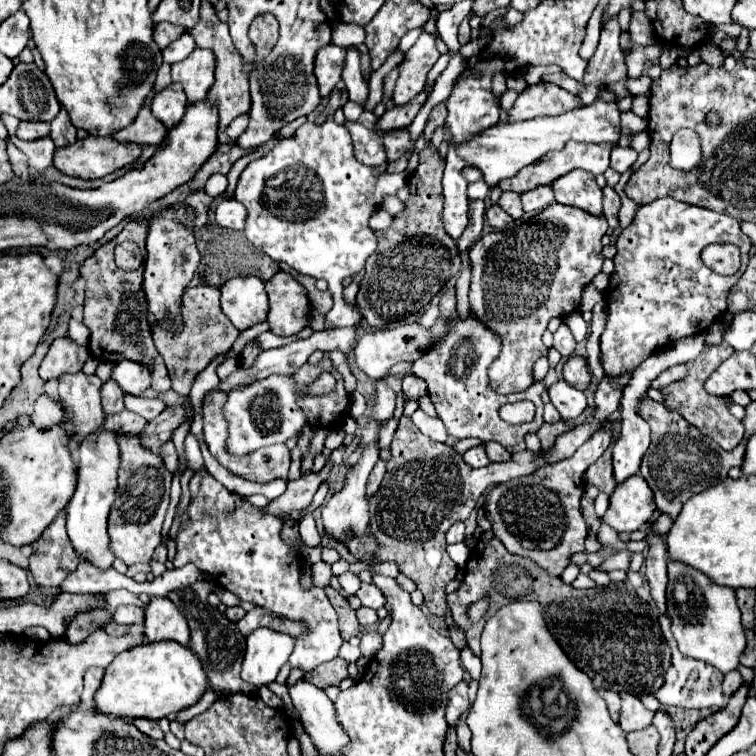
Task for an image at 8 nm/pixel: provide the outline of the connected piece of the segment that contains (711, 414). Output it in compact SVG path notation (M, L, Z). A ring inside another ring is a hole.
M726 342L718 344L718 346L710 346L706 344L706 348L702 350L702 356L698 356L696 360L690 360L688 362L688 376L684 380L678 380L678 382L672 382L668 386L662 386L660 392L666 394L666 406L670 410L678 410L682 412L682 416L694 424L698 430L702 430L704 434L708 434L716 444L720 444L724 450L732 450L744 436L744 426L738 418L734 418L726 404L716 398L716 396L710 396L706 390L704 390L704 382L706 378L724 362L732 356L734 348L730 348Z

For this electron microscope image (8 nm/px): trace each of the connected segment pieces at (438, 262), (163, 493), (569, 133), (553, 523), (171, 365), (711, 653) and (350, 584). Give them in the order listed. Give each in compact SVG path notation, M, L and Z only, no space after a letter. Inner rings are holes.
M430 148L420 152L420 166L408 176L410 198L406 208L394 216L388 230L376 232L378 248L366 260L364 278L356 296L362 318L376 328L398 322L422 310L442 286L460 272L460 254L456 242L446 234L442 224L442 172L444 160Z
M120 434L122 440L118 440L122 448L122 464L118 470L118 492L116 492L116 502L112 506L110 518L108 518L108 536L110 536L110 550L114 552L116 558L120 558L126 566L132 566L136 562L150 562L156 546L160 544L160 530L162 522L168 510L170 502L170 482L172 474L166 470L162 458L150 450L146 450L138 436L134 434Z
M594 100L590 106L576 108L574 112L566 112L564 116L556 118L538 118L538 120L526 120L526 122L506 122L490 126L478 134L474 134L470 140L454 142L454 138L448 140L448 148L452 148L464 162L474 164L482 170L484 180L488 186L496 186L498 180L516 176L524 166L540 160L546 152L562 148L568 140L576 142L612 142L618 144L622 136L620 126L620 110L616 102L604 102Z
M602 428L594 432L594 436L582 444L572 458L540 468L530 476L514 478L488 492L484 504L486 518L492 522L494 536L506 546L508 552L534 560L552 576L562 574L562 570L568 566L570 554L584 552L588 528L580 512L580 498L584 492L582 474L604 454L610 442L612 430Z
M212 286L186 288L180 302L180 316L182 316L182 328L176 332L174 328L162 328L160 322L154 322L152 340L168 366L172 378L172 390L180 396L188 396L196 376L210 364L214 356L226 354L232 348L240 330L234 328L234 324L230 324L228 316L222 312L220 292L218 288Z
M668 562L668 616L672 620L672 634L684 656L702 660L718 668L722 674L736 670L740 656L746 650L746 634L742 614L736 604L734 590L728 586L714 586L708 576L686 568L686 564Z
M352 572L340 574L340 576L338 576L338 582L340 582L340 586L344 588L344 592L346 592L348 596L354 596L354 594L358 592L358 588L360 588L360 578L358 578L356 574L352 574Z

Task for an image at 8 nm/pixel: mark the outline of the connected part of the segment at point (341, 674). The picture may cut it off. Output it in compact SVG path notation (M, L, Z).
M334 658L326 664L320 664L318 668L310 670L304 678L312 684L316 684L318 688L328 688L328 686L338 686L344 678L348 676L346 670L346 660L342 658Z

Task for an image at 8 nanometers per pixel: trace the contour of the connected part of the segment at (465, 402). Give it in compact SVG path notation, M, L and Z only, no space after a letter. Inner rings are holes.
M458 312L456 316L448 322L446 336L438 346L434 346L428 356L422 356L420 360L414 362L412 372L422 378L428 384L428 394L436 406L438 416L444 420L444 426L450 436L454 438L480 438L480 440L494 440L502 444L504 448L512 448L524 440L524 434L536 432L542 426L542 400L540 394L546 390L544 380L534 382L524 394L508 394L502 396L492 390L488 382L488 366L496 360L498 352L502 350L502 338L486 328L472 312L468 318L462 318ZM516 400L532 400L536 404L536 416L528 424L512 426L506 424L498 416L498 408L506 402L516 402Z

